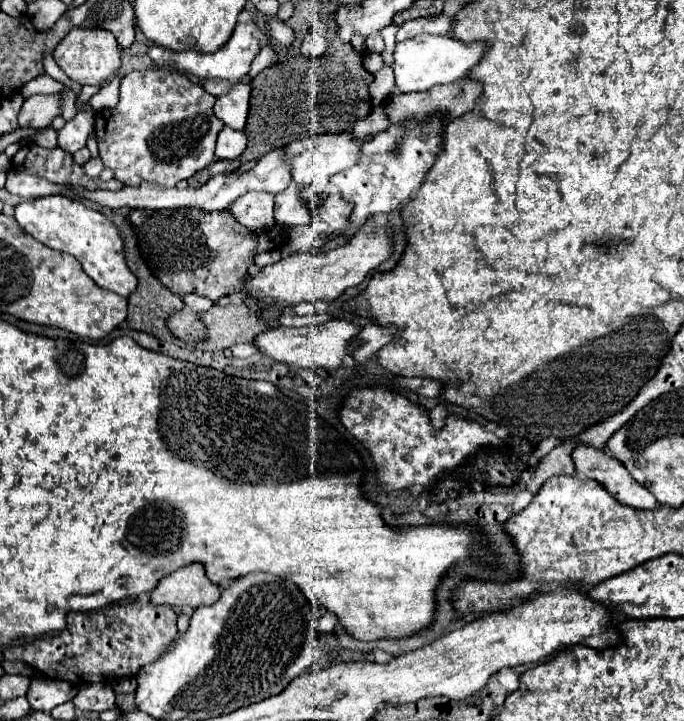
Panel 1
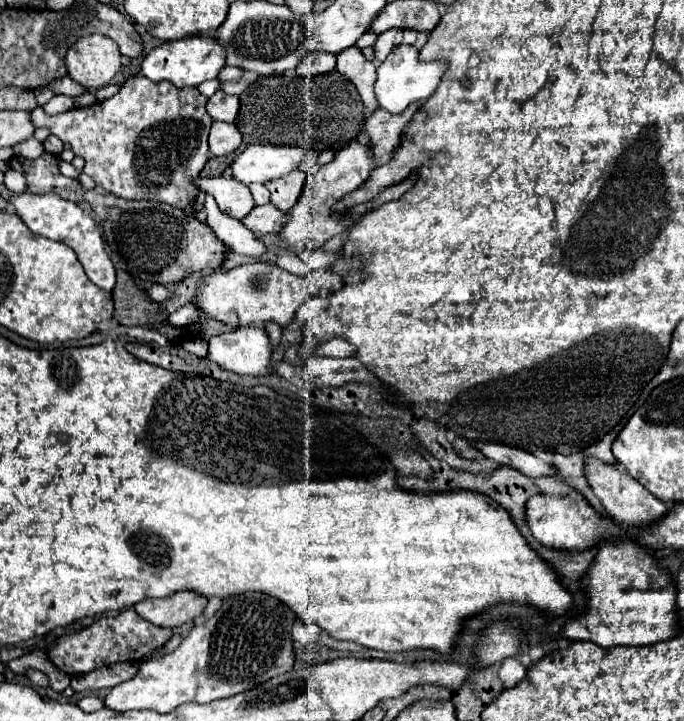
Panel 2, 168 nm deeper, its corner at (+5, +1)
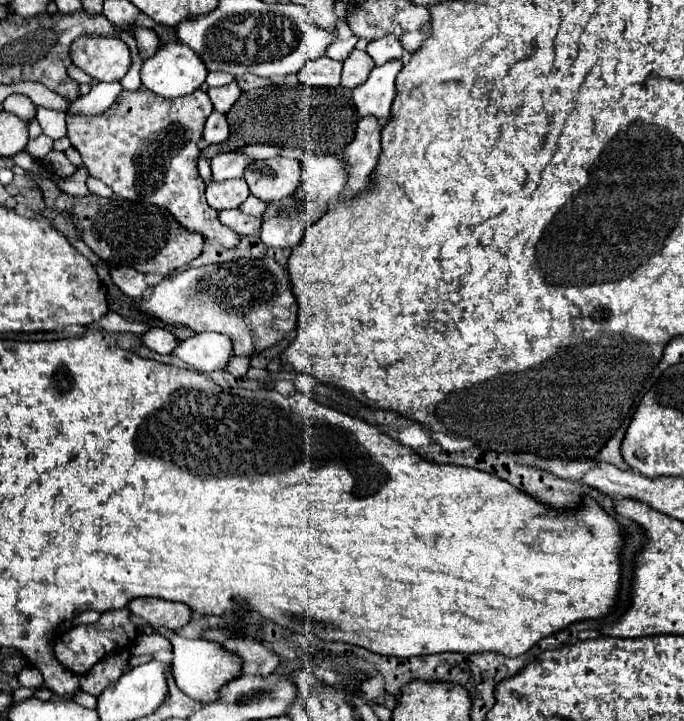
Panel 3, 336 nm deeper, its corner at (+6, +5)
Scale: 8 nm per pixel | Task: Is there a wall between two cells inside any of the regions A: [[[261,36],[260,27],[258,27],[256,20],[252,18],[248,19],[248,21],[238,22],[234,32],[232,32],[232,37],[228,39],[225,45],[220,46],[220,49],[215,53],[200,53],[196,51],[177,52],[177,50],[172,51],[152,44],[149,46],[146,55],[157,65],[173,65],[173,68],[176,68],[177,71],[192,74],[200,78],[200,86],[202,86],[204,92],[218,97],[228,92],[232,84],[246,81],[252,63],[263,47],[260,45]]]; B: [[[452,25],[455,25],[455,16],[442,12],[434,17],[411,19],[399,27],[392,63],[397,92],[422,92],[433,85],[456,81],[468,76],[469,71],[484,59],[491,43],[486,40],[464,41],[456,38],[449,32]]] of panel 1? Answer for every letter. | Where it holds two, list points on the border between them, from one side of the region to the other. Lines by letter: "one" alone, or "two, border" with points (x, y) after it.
A: two, border (200, 80), (203, 77), (210, 77), (228, 80), (233, 83)
B: two, border (448, 32), (444, 34), (417, 34), (397, 42)

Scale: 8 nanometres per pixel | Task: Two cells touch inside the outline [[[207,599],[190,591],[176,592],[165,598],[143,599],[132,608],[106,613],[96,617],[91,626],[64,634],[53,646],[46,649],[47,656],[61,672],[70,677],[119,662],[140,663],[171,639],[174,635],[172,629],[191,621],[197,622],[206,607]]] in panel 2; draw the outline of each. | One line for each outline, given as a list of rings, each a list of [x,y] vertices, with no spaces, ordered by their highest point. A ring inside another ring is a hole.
[[[181,591],[165,598],[146,598],[132,607],[147,622],[174,629],[191,621],[197,622],[206,607],[207,599],[190,591]]]
[[[134,608],[124,609],[117,613],[106,613],[91,626],[83,627],[80,631],[64,634],[56,643],[46,649],[47,656],[61,672],[70,677],[83,675],[119,662],[140,663],[148,659],[153,651],[161,648],[173,634],[172,629],[159,627],[147,622],[135,613]]]

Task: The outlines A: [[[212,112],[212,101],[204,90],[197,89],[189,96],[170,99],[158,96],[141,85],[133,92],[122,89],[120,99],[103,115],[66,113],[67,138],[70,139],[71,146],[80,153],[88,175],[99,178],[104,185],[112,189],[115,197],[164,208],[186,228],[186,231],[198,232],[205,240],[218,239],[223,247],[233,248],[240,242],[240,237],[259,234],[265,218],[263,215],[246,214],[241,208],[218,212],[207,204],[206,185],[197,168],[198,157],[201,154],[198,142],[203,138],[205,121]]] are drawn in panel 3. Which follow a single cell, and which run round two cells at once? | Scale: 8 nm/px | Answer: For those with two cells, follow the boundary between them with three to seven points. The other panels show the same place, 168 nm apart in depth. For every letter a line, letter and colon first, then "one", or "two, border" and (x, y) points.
A: two, border (218, 212), (217, 218), (240, 236)

